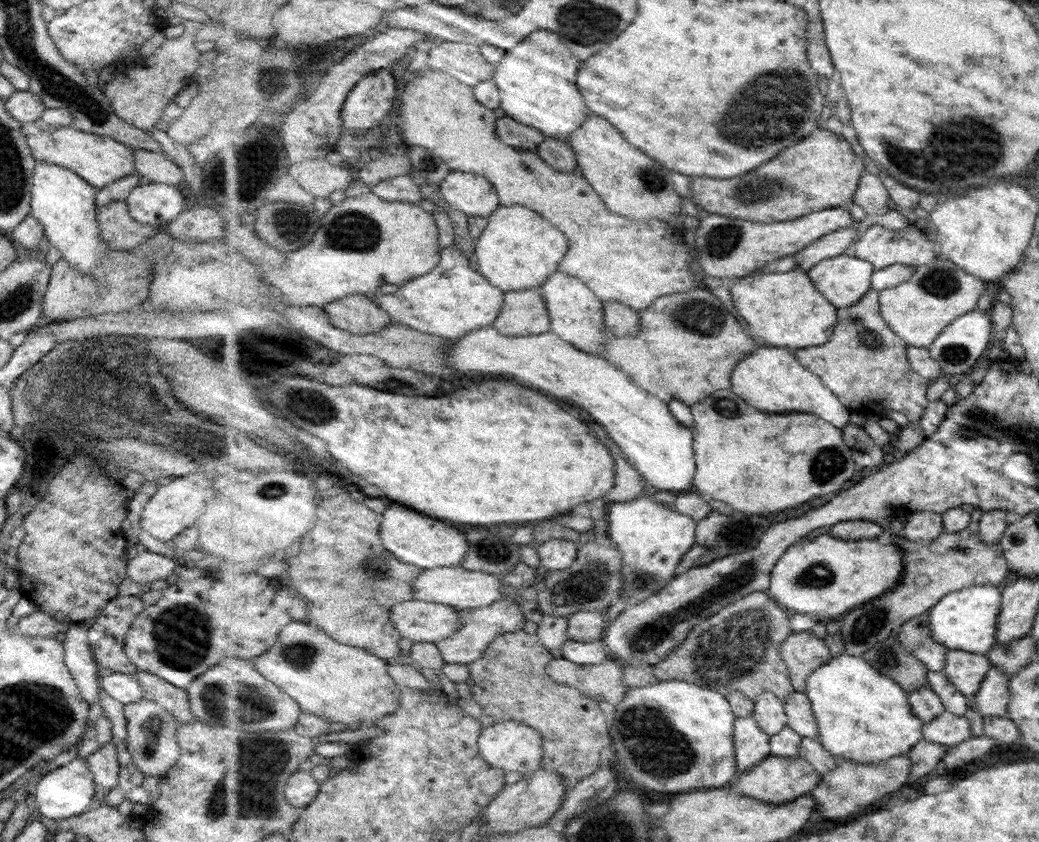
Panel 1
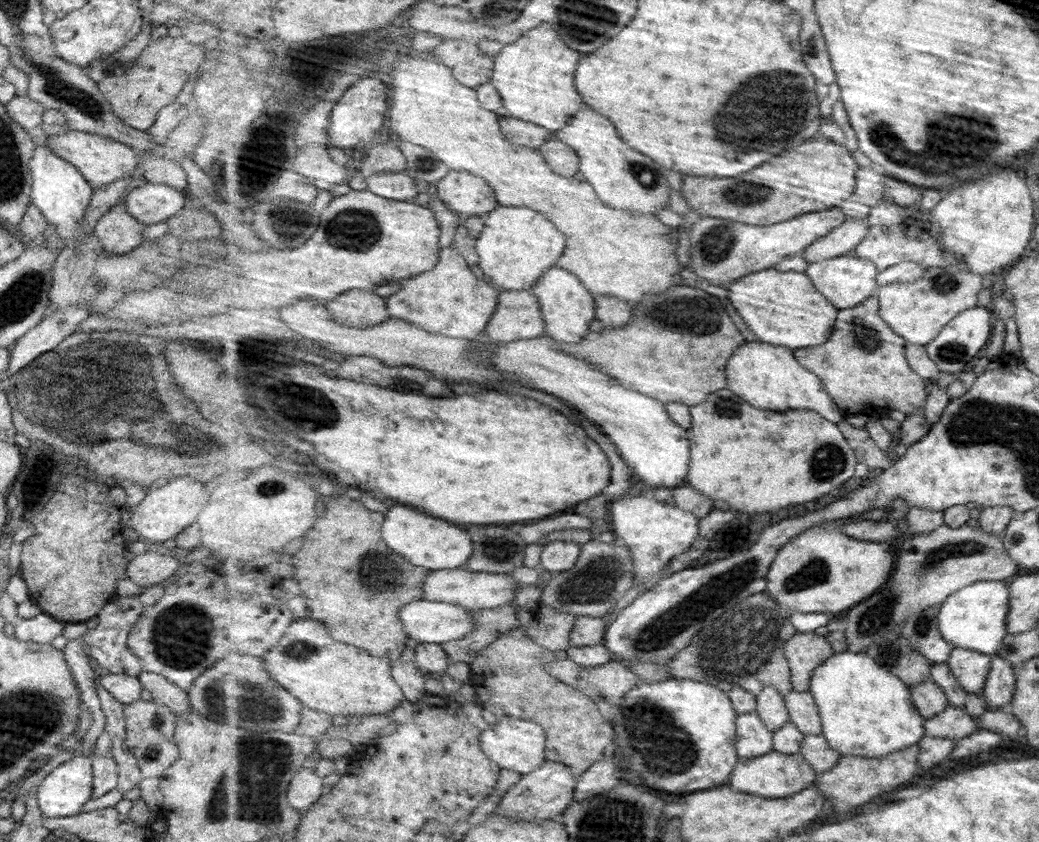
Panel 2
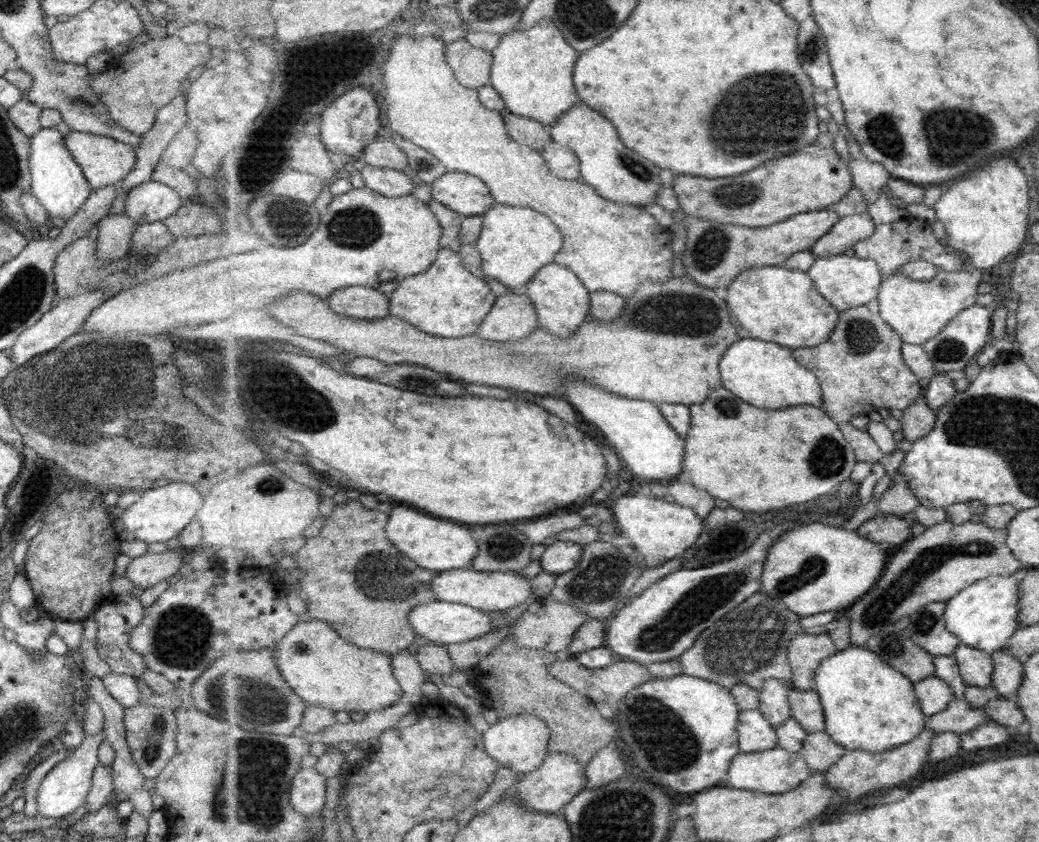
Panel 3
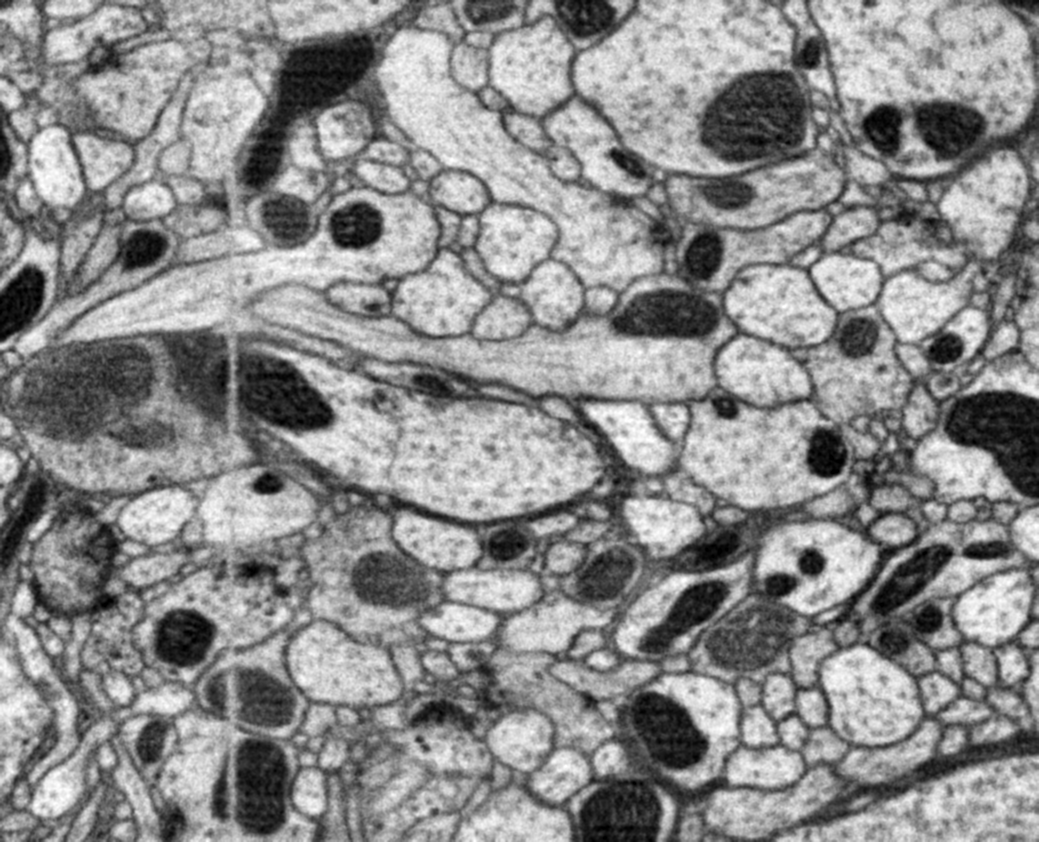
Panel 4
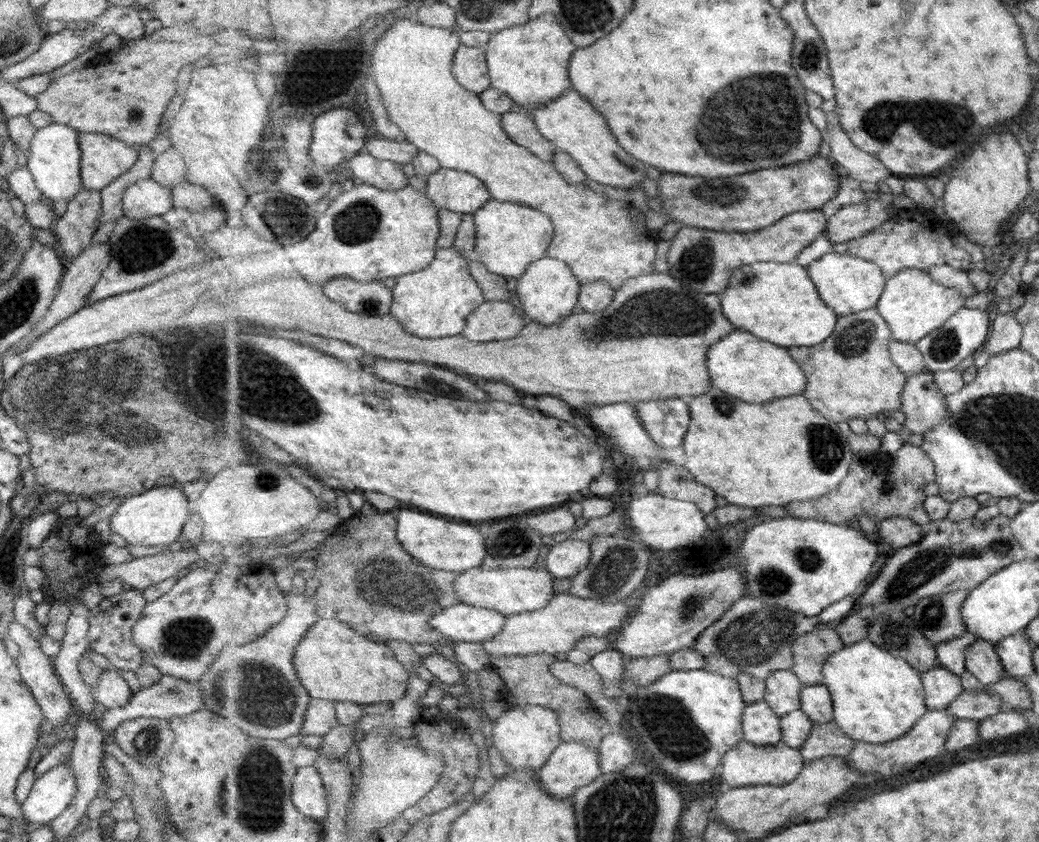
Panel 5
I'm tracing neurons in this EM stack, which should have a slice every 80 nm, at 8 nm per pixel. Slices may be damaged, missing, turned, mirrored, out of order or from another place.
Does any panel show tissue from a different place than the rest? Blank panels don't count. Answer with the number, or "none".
none

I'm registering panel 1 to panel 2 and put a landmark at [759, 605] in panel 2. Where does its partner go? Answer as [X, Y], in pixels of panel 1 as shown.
[759, 605]

